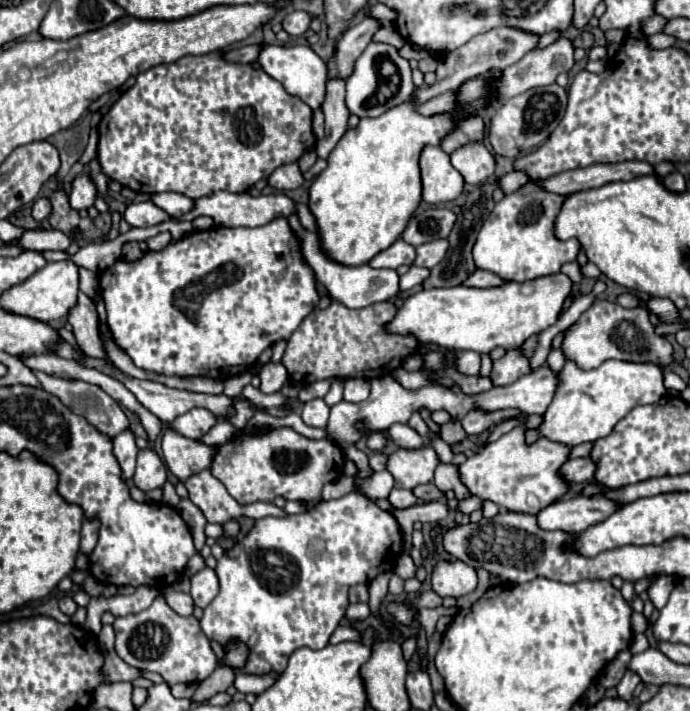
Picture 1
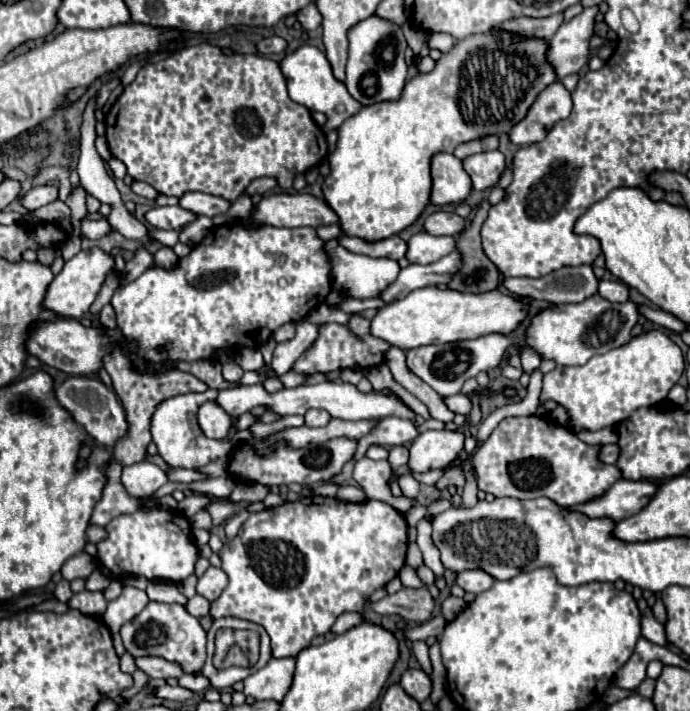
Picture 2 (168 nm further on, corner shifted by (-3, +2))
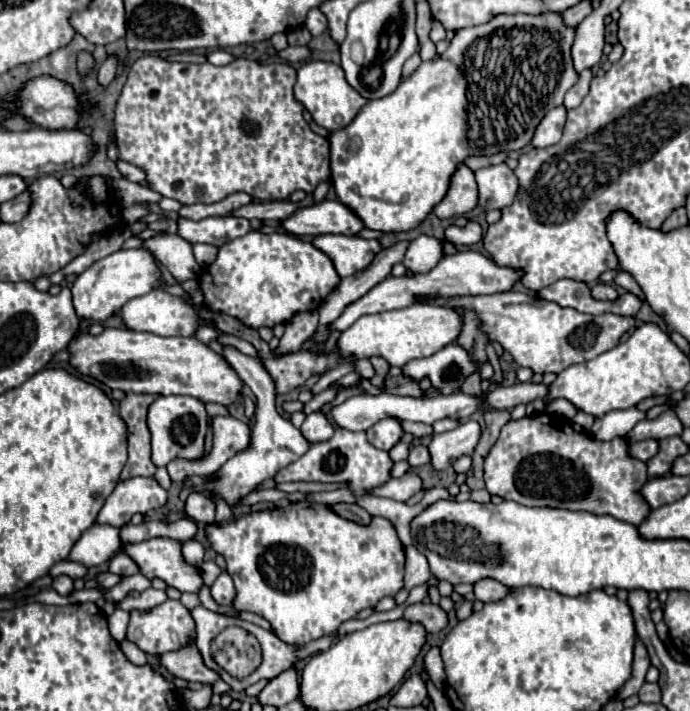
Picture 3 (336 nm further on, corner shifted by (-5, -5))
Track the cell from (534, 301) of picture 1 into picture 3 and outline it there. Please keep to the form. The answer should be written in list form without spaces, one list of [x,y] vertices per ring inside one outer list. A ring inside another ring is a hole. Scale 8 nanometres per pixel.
[[[413,303],[405,309],[359,317],[349,329],[341,331],[335,347],[341,359],[353,357],[355,361],[359,361],[369,357],[383,357],[389,361],[389,365],[403,367],[403,363],[409,363],[411,359],[435,355],[435,351],[453,343],[461,333],[461,325],[461,317],[455,309],[429,303]]]

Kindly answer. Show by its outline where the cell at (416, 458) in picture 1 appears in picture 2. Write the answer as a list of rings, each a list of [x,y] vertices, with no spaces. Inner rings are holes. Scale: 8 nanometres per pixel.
[[[427,430],[419,434],[409,448],[409,470],[411,472],[429,472],[445,468],[451,460],[457,458],[463,448],[463,432],[449,430]]]

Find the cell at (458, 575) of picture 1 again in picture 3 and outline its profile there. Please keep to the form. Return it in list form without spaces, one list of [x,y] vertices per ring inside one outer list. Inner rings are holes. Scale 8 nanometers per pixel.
[[[481,579],[479,583],[475,583],[475,597],[483,603],[487,601],[499,601],[509,593],[509,587],[505,587],[503,583],[495,581],[495,579]]]

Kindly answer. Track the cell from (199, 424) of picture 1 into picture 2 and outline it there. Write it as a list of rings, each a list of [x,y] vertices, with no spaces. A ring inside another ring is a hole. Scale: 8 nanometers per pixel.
[[[205,402],[201,404],[199,412],[197,412],[197,420],[199,420],[199,426],[203,430],[203,434],[207,438],[225,438],[229,434],[229,428],[231,428],[231,416],[221,408],[217,406],[215,402]]]

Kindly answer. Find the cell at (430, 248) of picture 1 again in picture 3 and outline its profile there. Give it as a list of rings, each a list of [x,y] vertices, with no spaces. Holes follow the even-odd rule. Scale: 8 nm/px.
[[[419,235],[415,241],[411,241],[403,265],[411,273],[427,273],[439,263],[439,259],[443,259],[441,241],[427,235]]]

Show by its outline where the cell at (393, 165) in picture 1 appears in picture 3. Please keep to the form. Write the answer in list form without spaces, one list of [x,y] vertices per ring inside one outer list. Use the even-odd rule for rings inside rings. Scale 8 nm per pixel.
[[[551,11],[551,15],[495,15],[495,19],[491,19],[491,23],[483,23],[479,27],[463,27],[463,31],[455,31],[455,35],[453,35],[453,39],[443,55],[437,55],[431,61],[423,61],[413,71],[413,75],[409,75],[407,79],[403,79],[399,83],[399,87],[391,95],[385,95],[383,99],[369,101],[347,127],[331,133],[331,137],[329,137],[329,143],[331,143],[331,179],[333,179],[333,187],[337,191],[337,197],[347,207],[351,207],[361,217],[365,227],[369,227],[369,229],[397,233],[397,231],[409,231],[409,229],[417,227],[431,213],[431,209],[445,197],[445,193],[449,191],[451,175],[467,157],[471,157],[471,155],[495,155],[501,151],[509,153],[509,151],[519,151],[519,149],[527,147],[531,143],[535,127],[541,123],[543,115],[547,115],[547,111],[551,111],[553,107],[563,105],[563,95],[579,79],[579,73],[575,71],[573,59],[571,59],[573,39],[575,39],[575,27],[567,27],[563,23],[561,13],[553,13],[553,11]]]

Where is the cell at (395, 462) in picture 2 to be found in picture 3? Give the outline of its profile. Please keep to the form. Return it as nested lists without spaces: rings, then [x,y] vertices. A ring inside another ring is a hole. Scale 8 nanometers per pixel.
[[[415,445],[411,447],[411,453],[409,453],[409,463],[411,467],[419,467],[419,465],[427,465],[431,461],[431,455],[427,451],[425,445]]]

